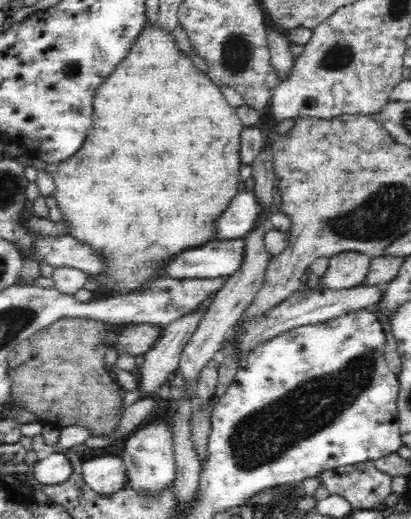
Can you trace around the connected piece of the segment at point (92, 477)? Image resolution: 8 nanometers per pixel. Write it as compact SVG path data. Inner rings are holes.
M96 456L83 463L84 481L101 496L109 496L127 485L127 473L120 456Z

